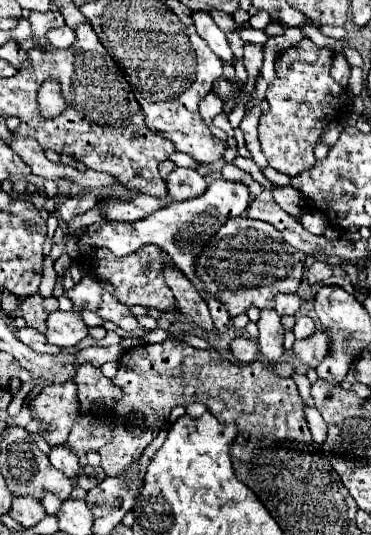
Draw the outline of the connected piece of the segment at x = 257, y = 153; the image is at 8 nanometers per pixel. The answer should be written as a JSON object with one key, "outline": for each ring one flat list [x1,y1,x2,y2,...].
{"outline":[[256,106,248,116,244,116,242,124,240,124,240,130,244,132,244,138,246,138,246,148,250,150,252,154,252,160,254,164,264,170,268,168,268,160,266,156,262,154,262,148,260,148,260,142,258,142,258,118,260,118,260,106]]}

